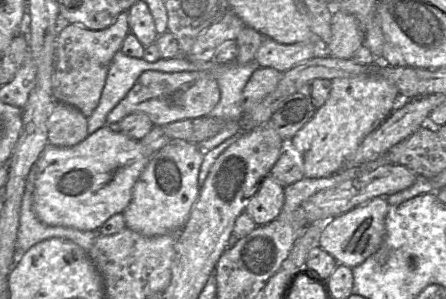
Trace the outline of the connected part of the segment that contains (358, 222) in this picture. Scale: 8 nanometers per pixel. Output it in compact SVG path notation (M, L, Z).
M378 196L326 223L319 238L319 246L329 253L338 264L354 268L363 263L381 246L385 235L385 219L391 210L386 197Z

